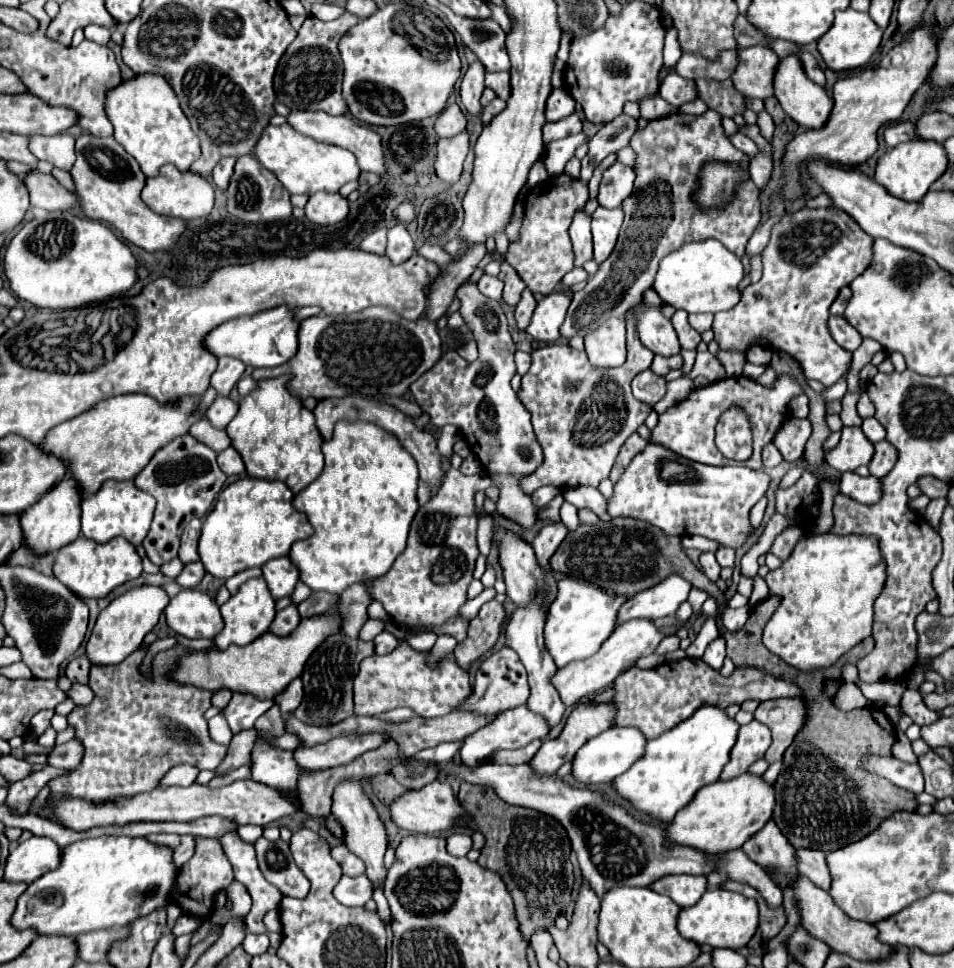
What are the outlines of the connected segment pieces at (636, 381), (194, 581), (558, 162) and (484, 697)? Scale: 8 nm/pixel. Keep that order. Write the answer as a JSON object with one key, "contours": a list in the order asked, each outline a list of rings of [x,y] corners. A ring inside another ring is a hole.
{"contours":[[[[649,370],[637,374],[631,382],[631,388],[633,388],[633,396],[649,406],[655,406],[663,394],[665,394],[665,378],[663,376],[657,376]]],[[[193,562],[193,564],[187,564],[183,568],[183,572],[177,576],[177,582],[183,586],[183,588],[197,588],[197,584],[203,580],[205,576],[205,568],[201,562]]],[[[581,132],[581,134],[575,134],[575,136],[567,136],[563,140],[555,140],[553,144],[547,144],[547,156],[545,156],[545,166],[549,170],[549,174],[563,174],[563,168],[567,164],[567,160],[573,156],[575,148],[585,144],[587,142],[587,136]]],[[[501,648],[497,652],[491,652],[479,666],[471,694],[455,708],[457,712],[473,712],[477,716],[493,716],[499,712],[505,712],[509,708],[525,704],[529,698],[529,682],[527,682],[527,670],[521,664],[517,652],[511,648]]]]}

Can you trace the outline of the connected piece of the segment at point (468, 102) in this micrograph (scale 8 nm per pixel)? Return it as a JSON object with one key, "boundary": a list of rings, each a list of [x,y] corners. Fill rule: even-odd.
{"boundary":[[[475,60],[465,76],[463,76],[463,82],[461,82],[461,102],[465,104],[465,108],[473,114],[479,114],[481,112],[481,104],[479,104],[479,98],[483,94],[483,76],[485,76],[485,68],[479,60]]]}

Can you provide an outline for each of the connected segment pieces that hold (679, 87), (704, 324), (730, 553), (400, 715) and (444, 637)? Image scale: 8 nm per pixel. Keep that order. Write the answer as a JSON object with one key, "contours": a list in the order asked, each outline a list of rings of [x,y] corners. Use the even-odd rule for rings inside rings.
{"contours":[[[[669,74],[661,88],[659,88],[659,94],[669,102],[669,104],[675,104],[675,106],[681,106],[693,98],[697,98],[697,90],[695,90],[695,84],[691,80],[685,80],[677,74]]],[[[689,314],[689,324],[697,330],[697,332],[705,332],[711,328],[713,322],[713,314]]],[[[719,548],[719,550],[715,552],[715,556],[717,556],[717,562],[719,562],[721,566],[733,568],[733,562],[735,562],[735,550],[733,550],[733,548]]],[[[397,708],[395,710],[386,712],[377,716],[381,720],[401,722],[403,720],[408,720],[409,718],[416,716],[416,714],[409,708]]],[[[441,634],[439,638],[437,638],[437,642],[435,642],[435,646],[431,648],[431,658],[439,658],[439,656],[443,656],[445,652],[453,652],[455,650],[455,644],[457,644],[457,640],[453,638],[453,636],[449,636],[449,634]]]]}

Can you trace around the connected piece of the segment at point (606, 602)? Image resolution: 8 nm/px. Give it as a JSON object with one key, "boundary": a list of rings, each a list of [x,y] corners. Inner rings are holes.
{"boundary":[[[559,576],[557,598],[549,606],[545,624],[545,648],[555,660],[557,668],[565,668],[575,660],[585,660],[601,648],[603,640],[607,640],[607,636],[615,630],[615,616],[621,602],[625,602],[625,596],[609,596],[593,582]]]}

